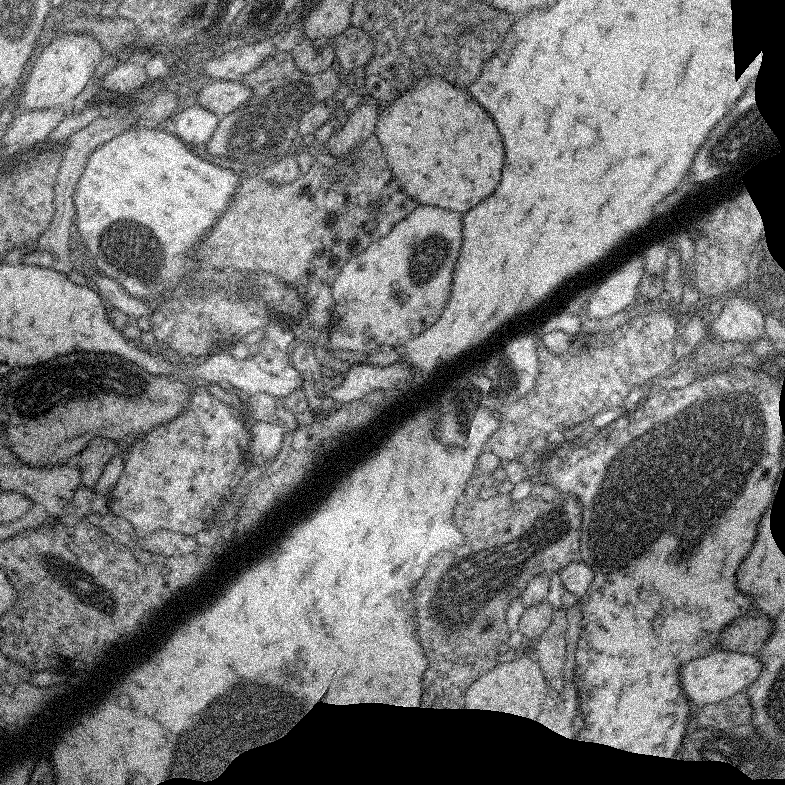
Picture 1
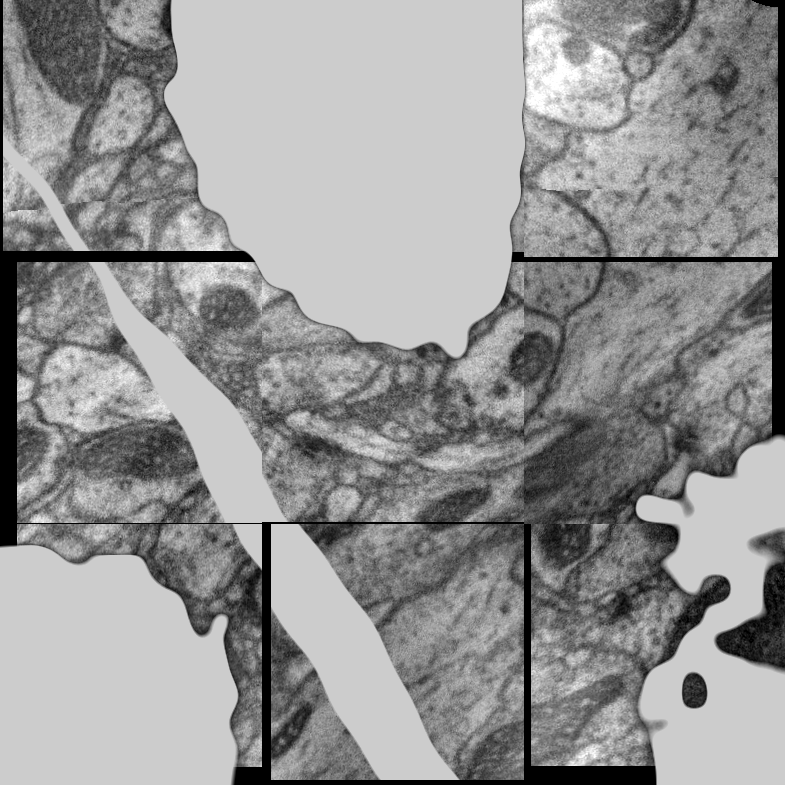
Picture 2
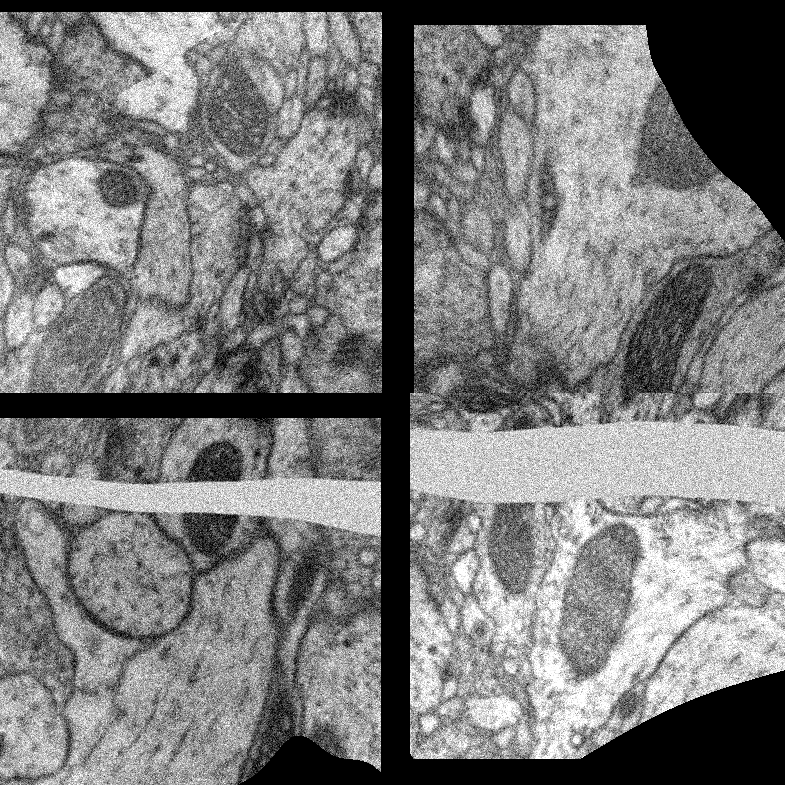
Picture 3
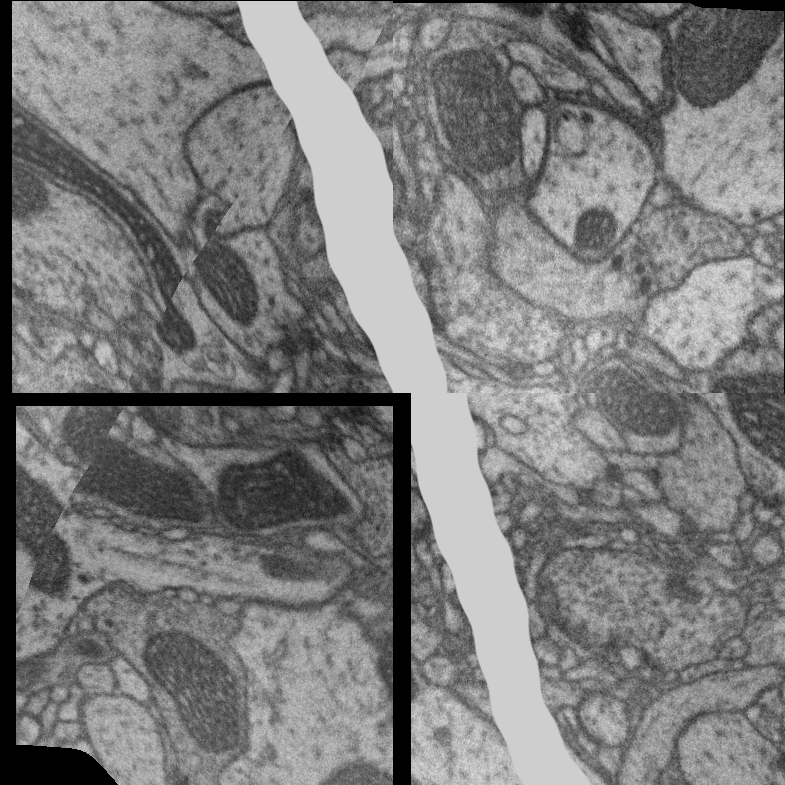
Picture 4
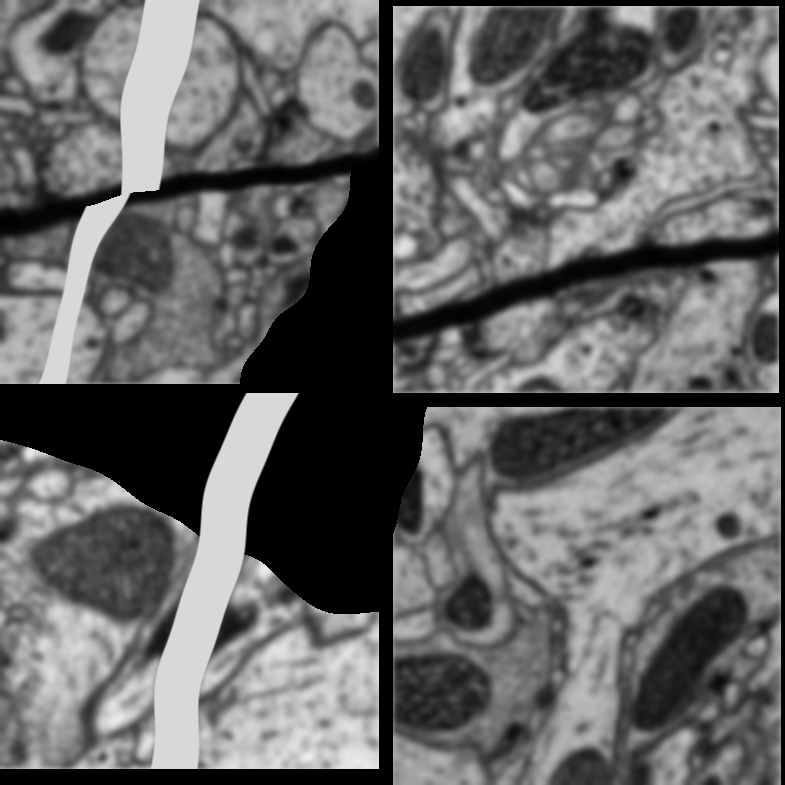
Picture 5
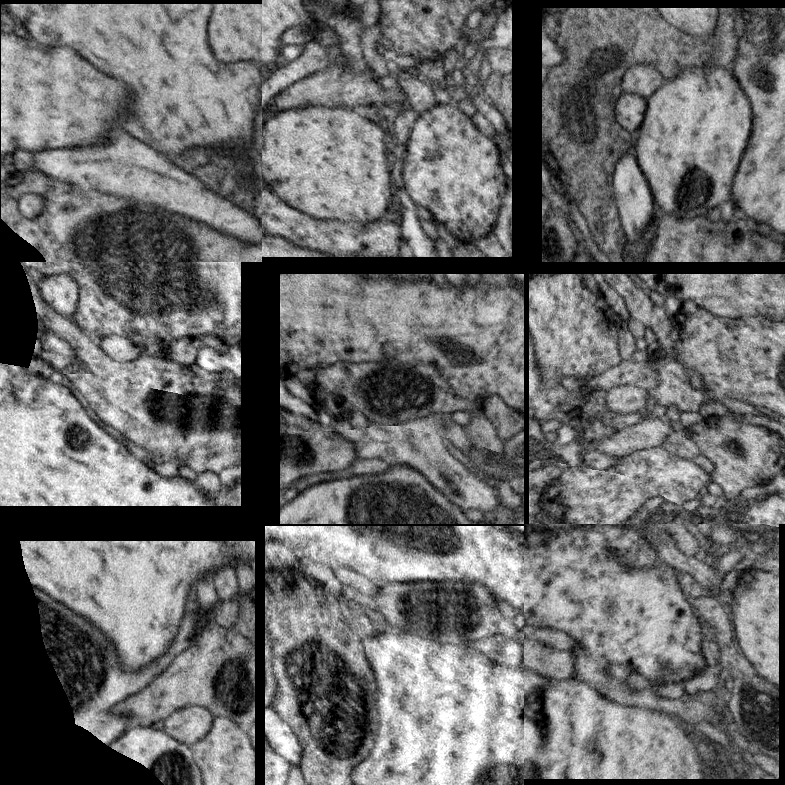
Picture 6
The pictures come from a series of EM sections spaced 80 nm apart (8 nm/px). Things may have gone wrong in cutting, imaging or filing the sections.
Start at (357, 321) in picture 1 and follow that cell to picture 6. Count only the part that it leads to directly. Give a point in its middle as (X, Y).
(377, 241)

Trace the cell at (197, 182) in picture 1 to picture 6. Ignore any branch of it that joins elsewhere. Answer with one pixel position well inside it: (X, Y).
(689, 140)

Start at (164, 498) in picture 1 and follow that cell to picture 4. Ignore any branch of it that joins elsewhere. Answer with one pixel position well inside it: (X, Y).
(552, 447)

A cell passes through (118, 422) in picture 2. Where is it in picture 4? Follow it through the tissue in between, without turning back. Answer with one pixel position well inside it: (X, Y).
(708, 310)

